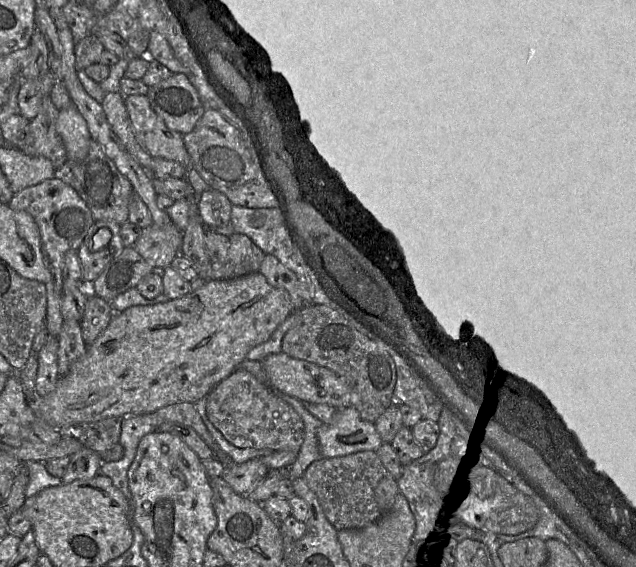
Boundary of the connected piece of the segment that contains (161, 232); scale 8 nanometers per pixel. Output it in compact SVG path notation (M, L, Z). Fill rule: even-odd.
M173 223L165 227L150 225L143 228L132 246L155 271L170 266L173 259L181 254L183 232Z

